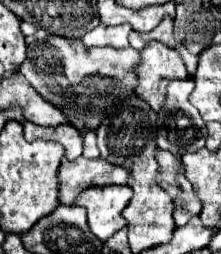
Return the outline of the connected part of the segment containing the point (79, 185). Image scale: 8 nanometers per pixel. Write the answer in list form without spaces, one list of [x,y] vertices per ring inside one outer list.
[[[85,156],[69,162],[67,158],[63,158],[59,172],[59,202],[61,204],[73,204],[75,196],[91,186],[109,186],[109,184],[117,184],[123,186],[127,184],[127,172],[105,162],[103,158],[95,158],[89,160]]]

